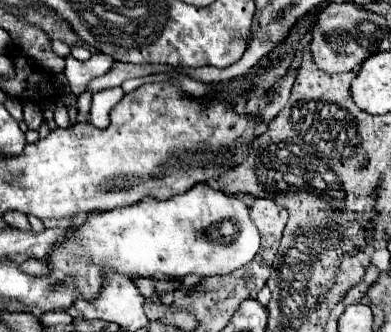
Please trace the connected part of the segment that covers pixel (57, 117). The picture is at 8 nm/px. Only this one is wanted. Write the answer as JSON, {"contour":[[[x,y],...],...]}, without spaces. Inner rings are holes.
{"contour":[[[56,106],[56,110],[54,110],[54,122],[56,122],[58,128],[70,128],[70,126],[76,124],[76,120],[72,120],[72,118],[68,116],[66,106]]]}

